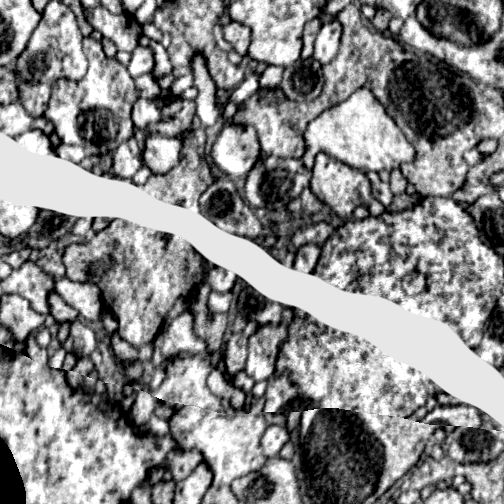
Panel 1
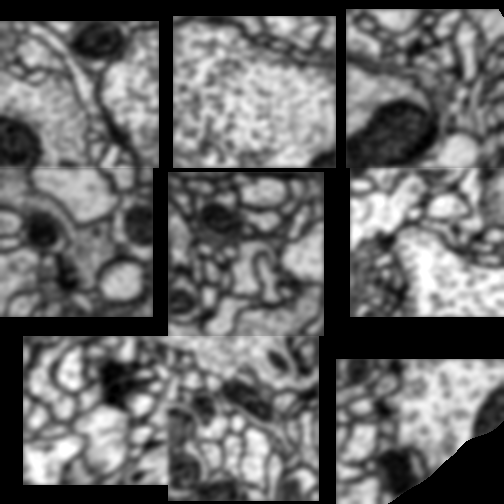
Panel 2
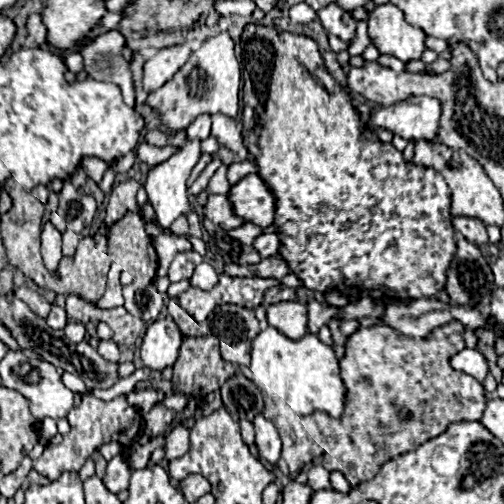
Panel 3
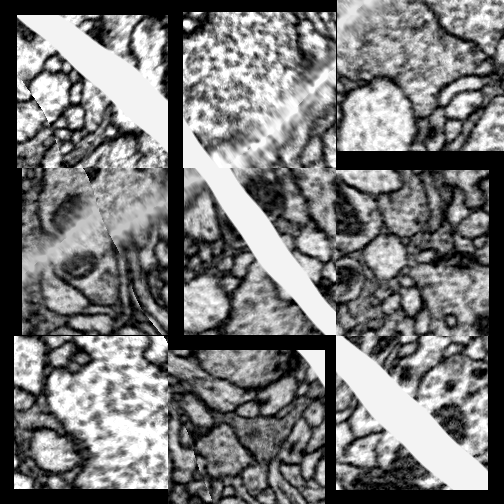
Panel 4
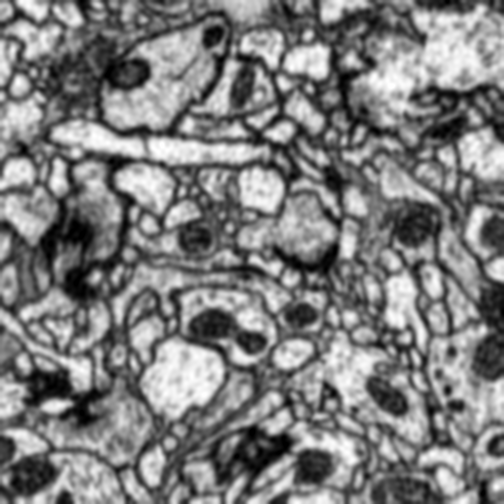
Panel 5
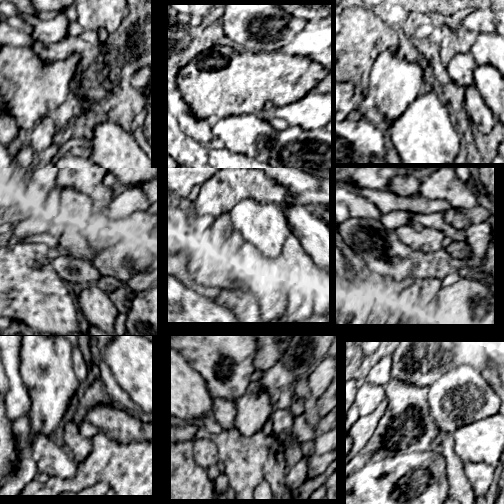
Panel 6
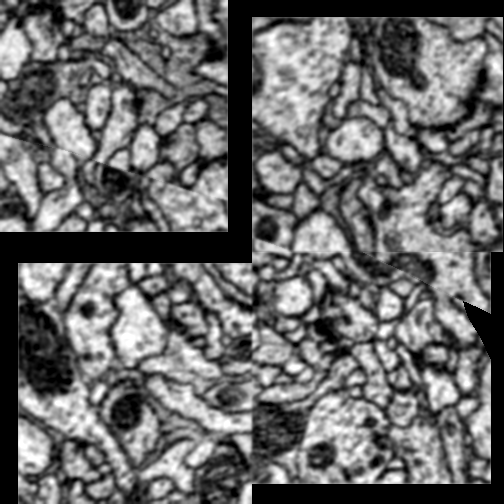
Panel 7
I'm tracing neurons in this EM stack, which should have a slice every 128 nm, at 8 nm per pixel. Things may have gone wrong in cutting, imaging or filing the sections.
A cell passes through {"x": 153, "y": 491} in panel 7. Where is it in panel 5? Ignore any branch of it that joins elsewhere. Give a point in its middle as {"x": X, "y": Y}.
{"x": 446, "y": 152}

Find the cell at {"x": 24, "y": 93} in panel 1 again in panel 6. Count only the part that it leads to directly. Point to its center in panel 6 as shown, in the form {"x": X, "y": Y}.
{"x": 404, "y": 427}

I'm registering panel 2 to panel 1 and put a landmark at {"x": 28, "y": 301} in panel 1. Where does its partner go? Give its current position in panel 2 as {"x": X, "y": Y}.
{"x": 343, "y": 433}

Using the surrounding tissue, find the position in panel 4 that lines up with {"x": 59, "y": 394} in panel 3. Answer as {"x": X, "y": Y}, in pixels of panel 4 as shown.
{"x": 428, "y": 339}

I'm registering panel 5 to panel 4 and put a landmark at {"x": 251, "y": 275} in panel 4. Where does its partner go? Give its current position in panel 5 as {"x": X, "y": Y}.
{"x": 249, "y": 234}

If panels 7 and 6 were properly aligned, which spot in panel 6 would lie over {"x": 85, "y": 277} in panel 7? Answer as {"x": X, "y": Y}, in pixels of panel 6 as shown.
{"x": 231, "y": 170}

